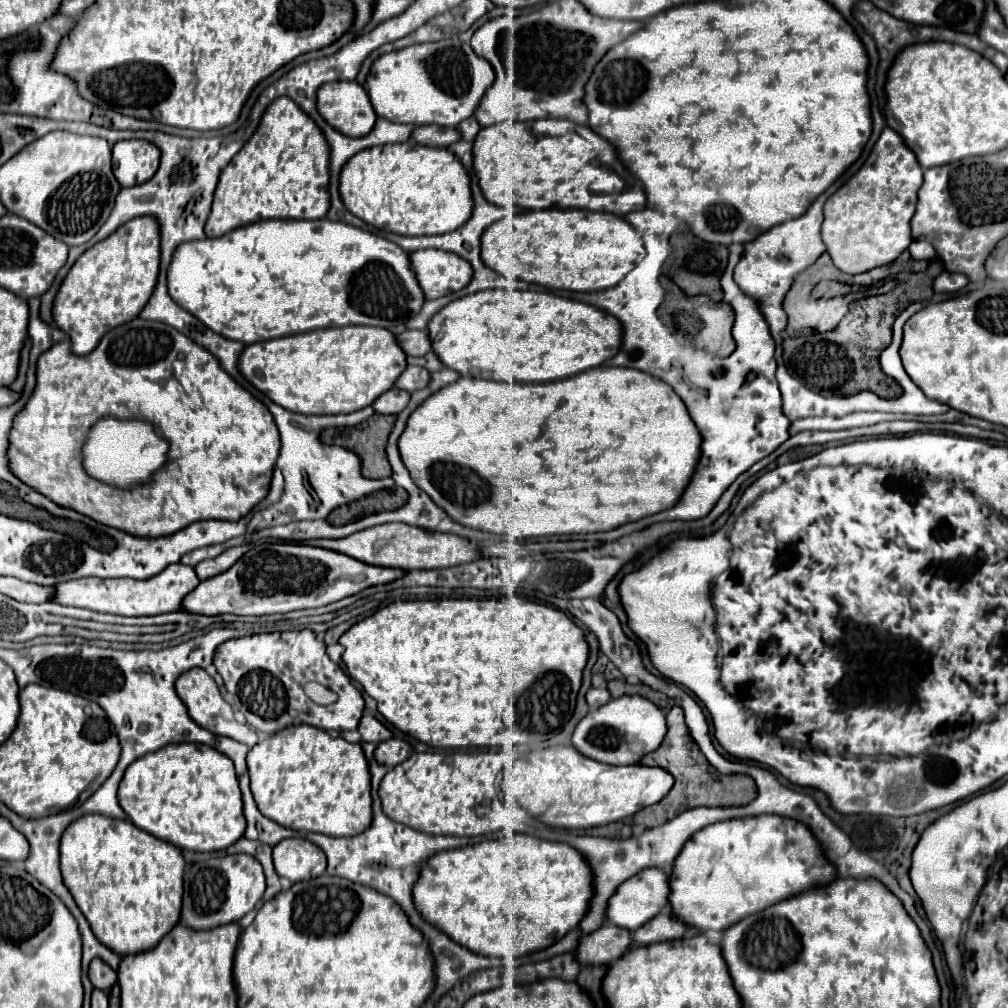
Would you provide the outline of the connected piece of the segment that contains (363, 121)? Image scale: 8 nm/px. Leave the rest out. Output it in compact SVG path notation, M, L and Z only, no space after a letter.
M328 82L318 90L318 110L330 126L346 136L364 136L378 116L368 92L356 82Z

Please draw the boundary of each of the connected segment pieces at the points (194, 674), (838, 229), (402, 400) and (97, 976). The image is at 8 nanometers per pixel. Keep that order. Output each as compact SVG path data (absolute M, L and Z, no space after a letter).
M192 668L192 670L184 672L184 674L176 680L176 694L178 694L178 698L184 702L184 706L188 708L190 718L192 718L198 726L206 728L208 732L212 732L212 734L216 734L216 736L228 736L228 738L232 738L232 740L238 740L238 742L246 744L248 748L252 748L254 744L258 744L258 734L256 734L256 730L248 728L248 726L244 726L244 724L238 724L238 722L234 720L234 712L232 712L230 704L226 704L226 702L222 700L214 678L208 676L206 670L202 670L202 668Z
M884 128L864 166L824 206L822 240L834 266L846 274L862 274L894 262L912 242L910 218L922 186L922 166L900 134Z
M390 388L372 406L380 414L398 414L408 406L408 402L410 402L410 392L400 390L400 388Z
M98 958L90 962L88 976L90 976L90 982L94 984L94 988L104 990L104 992L110 992L110 988L118 982L116 972L114 972L106 962L102 962L102 960L98 960Z

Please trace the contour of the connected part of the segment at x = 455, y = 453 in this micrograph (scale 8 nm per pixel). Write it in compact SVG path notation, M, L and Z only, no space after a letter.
M600 366L566 380L546 382L546 384L518 384L518 382L496 382L496 380L480 380L480 378L458 378L456 382L444 386L436 394L432 394L424 404L420 404L408 418L406 430L398 440L402 462L406 464L412 480L456 522L468 528L476 528L482 532L502 534L512 540L520 538L536 538L536 536L554 536L554 534L590 534L590 532L606 532L614 530L624 522L640 520L648 514L658 514L660 510L672 508L682 492L686 490L692 474L696 472L700 454L702 454L702 434L698 426L692 422L686 404L682 398L662 382L660 378L652 378L634 368L614 368Z

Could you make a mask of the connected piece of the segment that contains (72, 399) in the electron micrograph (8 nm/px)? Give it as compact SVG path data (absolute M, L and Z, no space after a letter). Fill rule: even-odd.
M134 318L104 334L96 350L88 356L76 356L70 350L70 342L58 342L38 358L36 376L36 390L24 410L14 418L10 430L8 460L12 472L22 482L56 504L134 536L158 538L174 534L198 520L240 520L266 498L280 448L274 416L230 374L224 374L220 362L216 362L208 350L200 350L196 342L184 338L184 334L172 330L172 326ZM106 416L150 422L170 444L166 466L162 466L158 474L152 474L148 486L116 490L84 474L80 448L84 446L88 430Z

